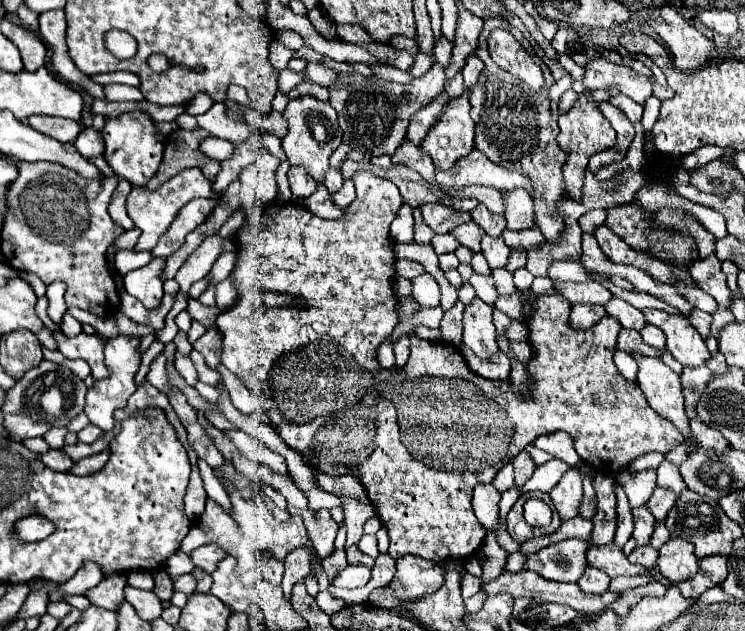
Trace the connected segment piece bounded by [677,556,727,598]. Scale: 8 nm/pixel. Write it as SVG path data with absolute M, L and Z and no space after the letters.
M707 556L699 562L699 572L687 580L679 582L679 590L685 598L699 598L705 590L719 586L727 578L727 556Z

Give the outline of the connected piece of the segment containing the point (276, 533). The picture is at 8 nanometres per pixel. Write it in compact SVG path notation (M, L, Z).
M233 488L229 494L231 494L231 504L233 504L233 518L237 520L237 524L241 526L241 530L257 542L257 548L259 548L259 550L269 550L277 560L285 560L287 552L291 552L291 550L295 550L295 548L301 548L301 546L311 548L311 576L315 576L313 562L317 560L317 552L313 550L311 540L307 538L307 532L305 532L305 526L303 526L301 516L291 516L287 522L281 522L281 524L279 524L279 522L275 522L273 514L265 508L265 504L259 504L259 502L241 498L235 488Z

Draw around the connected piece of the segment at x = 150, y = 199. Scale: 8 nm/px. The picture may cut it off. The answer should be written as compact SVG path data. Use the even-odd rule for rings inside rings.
M187 168L179 172L177 176L161 184L157 190L147 190L145 186L133 188L131 194L127 196L127 212L135 222L135 226L141 230L141 238L135 250L153 250L155 244L159 242L159 236L165 234L177 212L193 198L219 198L219 194L211 188L211 182L207 182L207 178L199 168Z

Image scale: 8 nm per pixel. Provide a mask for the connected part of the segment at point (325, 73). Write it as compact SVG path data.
M309 62L307 68L303 72L299 72L299 80L303 80L303 78L307 78L315 84L321 84L321 86L331 86L331 82L337 80L337 74L323 64L311 64Z

